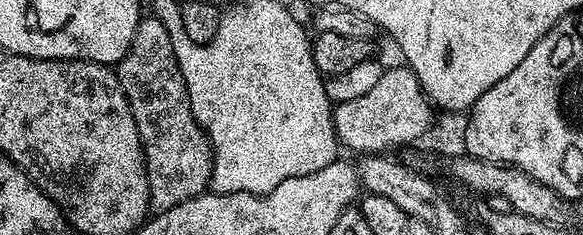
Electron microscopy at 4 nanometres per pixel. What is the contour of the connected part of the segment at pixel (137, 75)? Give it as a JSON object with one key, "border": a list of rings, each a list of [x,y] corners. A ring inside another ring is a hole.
{"border":[[[139,18],[132,45],[116,65],[116,74],[142,138],[150,205],[155,212],[160,212],[194,199],[209,188],[214,148],[210,146],[210,136],[192,117],[184,77],[178,68],[168,29],[164,29],[158,18],[149,18]]]}

